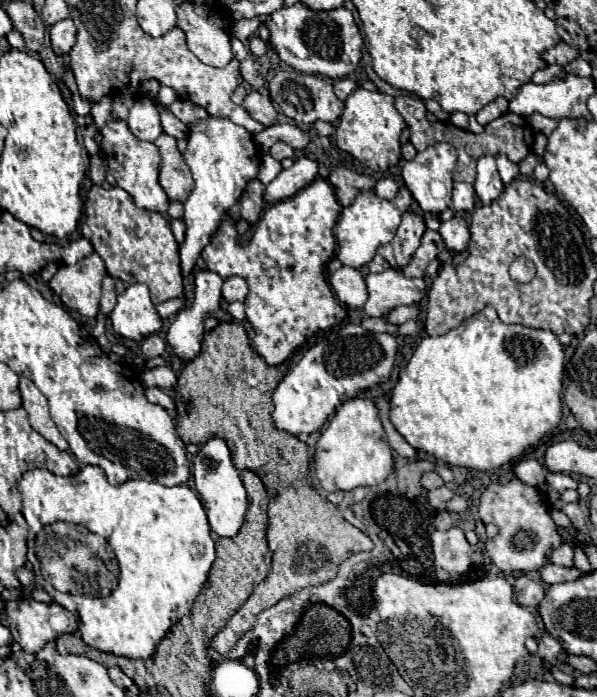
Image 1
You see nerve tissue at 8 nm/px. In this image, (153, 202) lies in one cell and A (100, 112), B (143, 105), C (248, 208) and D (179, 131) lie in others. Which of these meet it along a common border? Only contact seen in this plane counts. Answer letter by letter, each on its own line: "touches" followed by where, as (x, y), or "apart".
A: touches (103, 126)
B: touches (135, 135)
C: apart
D: apart

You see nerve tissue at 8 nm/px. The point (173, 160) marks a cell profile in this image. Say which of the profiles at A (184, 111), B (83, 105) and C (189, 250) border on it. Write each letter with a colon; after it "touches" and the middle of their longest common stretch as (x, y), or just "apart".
A: apart
B: apart
C: touches (191, 176)

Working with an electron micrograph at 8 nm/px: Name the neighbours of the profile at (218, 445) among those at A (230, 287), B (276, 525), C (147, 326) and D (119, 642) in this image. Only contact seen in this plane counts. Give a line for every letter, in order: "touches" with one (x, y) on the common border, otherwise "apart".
A: apart
B: touches (227, 448)
C: apart
D: touches (203, 506)

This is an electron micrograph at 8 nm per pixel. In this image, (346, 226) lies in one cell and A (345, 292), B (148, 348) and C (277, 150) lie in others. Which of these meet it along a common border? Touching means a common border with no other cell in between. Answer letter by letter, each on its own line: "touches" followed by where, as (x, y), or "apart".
A: touches (352, 266)
B: apart
C: apart

